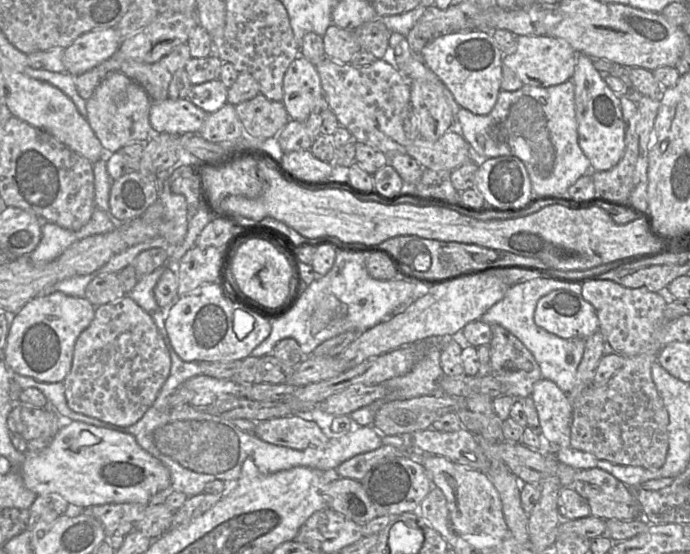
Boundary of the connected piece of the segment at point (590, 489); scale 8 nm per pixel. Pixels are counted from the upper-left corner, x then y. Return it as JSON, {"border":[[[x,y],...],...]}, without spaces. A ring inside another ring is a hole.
{"border":[[[600,468],[577,470],[571,487],[587,500],[593,516],[624,521],[640,517],[632,489]]]}

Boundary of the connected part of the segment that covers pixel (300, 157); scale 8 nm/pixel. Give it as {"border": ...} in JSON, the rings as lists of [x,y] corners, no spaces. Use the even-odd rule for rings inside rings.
{"border":[[[310,150],[286,152],[280,156],[283,166],[303,179],[329,178],[333,170],[333,163],[317,159]]]}

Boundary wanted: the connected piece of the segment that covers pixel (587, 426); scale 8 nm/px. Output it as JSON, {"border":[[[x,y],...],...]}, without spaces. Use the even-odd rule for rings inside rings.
{"border":[[[638,354],[625,358],[622,368],[601,387],[587,388],[573,403],[570,447],[614,464],[660,468],[668,451],[668,412],[652,381],[652,364],[658,354]]]}

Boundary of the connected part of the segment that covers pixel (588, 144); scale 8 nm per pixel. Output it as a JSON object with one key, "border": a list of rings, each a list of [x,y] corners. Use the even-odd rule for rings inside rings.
{"border":[[[579,53],[572,76],[575,86],[575,110],[578,125],[578,143],[589,159],[591,170],[607,171],[616,166],[625,152],[625,122],[620,96],[615,94],[594,67],[593,59]]]}

